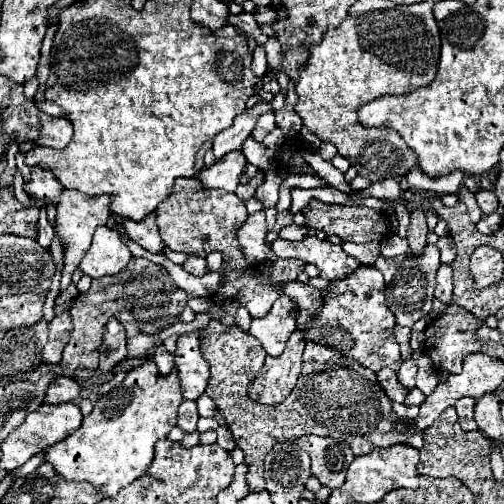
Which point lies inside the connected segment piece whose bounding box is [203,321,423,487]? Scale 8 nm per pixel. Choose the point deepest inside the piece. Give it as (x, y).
(335, 396)

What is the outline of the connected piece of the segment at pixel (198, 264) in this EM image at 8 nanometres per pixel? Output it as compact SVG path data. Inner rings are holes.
M195 255L189 259L187 267L189 267L189 271L191 271L193 275L203 275L203 273L209 273L207 261L205 261L205 259L201 259L201 257L195 257Z

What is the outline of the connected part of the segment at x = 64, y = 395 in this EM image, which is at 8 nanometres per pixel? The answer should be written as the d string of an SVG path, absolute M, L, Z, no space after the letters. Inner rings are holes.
M59 377L53 379L45 391L43 405L61 405L67 401L75 401L79 397L81 385L71 377Z

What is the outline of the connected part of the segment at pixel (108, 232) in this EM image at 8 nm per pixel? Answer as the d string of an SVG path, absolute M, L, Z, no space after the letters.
M99 225L93 235L91 247L85 251L81 263L77 265L85 275L99 279L103 275L119 273L131 259L129 249L119 239L119 233L107 225Z

